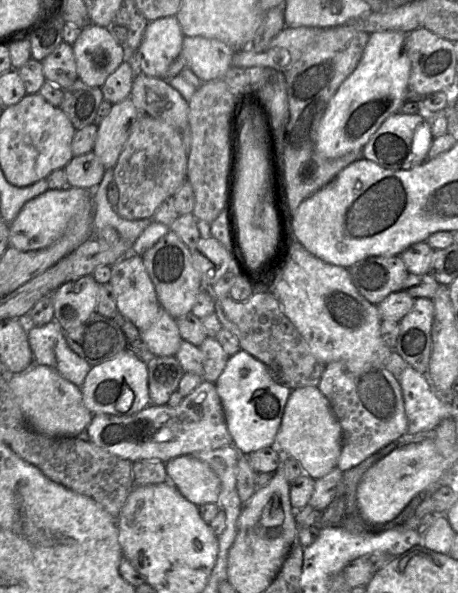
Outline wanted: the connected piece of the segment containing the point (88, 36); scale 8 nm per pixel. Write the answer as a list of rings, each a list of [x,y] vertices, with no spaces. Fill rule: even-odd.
[[[91,23],[82,29],[72,45],[78,79],[100,87],[126,59],[127,50],[111,34],[109,27]]]

